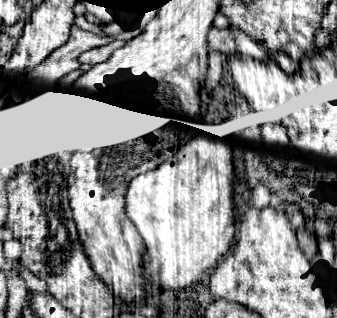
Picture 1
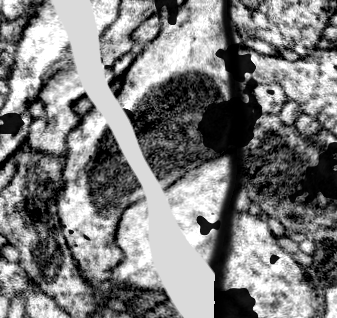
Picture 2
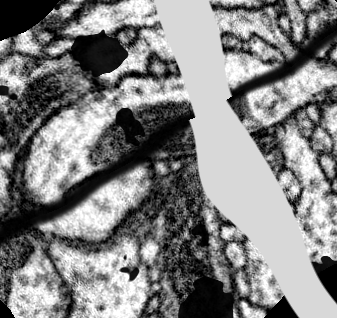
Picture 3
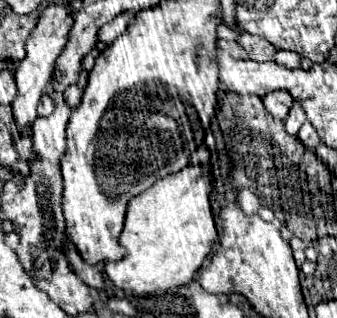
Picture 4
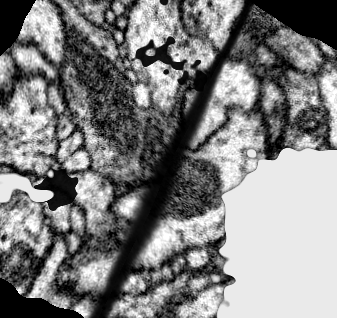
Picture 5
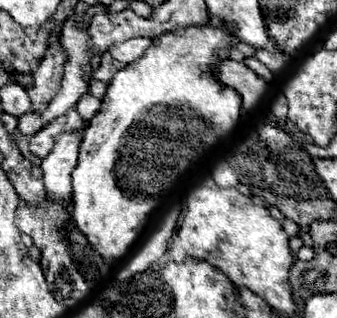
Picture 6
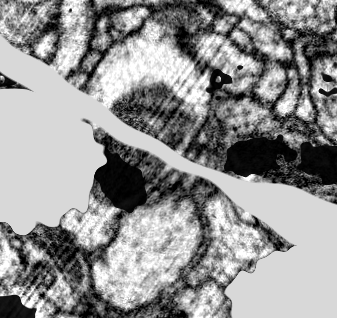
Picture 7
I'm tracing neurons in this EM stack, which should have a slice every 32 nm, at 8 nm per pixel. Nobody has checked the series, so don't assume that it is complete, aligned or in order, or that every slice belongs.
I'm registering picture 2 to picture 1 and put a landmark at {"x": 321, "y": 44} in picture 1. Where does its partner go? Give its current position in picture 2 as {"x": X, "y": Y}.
{"x": 326, "y": 45}

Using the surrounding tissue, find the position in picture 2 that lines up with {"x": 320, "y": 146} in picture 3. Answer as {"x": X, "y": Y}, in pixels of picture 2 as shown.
{"x": 252, "y": 42}

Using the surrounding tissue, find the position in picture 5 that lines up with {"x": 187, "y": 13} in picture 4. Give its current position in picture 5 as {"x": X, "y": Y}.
{"x": 93, "y": 280}

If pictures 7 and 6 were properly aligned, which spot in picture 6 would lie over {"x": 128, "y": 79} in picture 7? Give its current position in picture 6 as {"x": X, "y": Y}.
{"x": 146, "y": 99}

